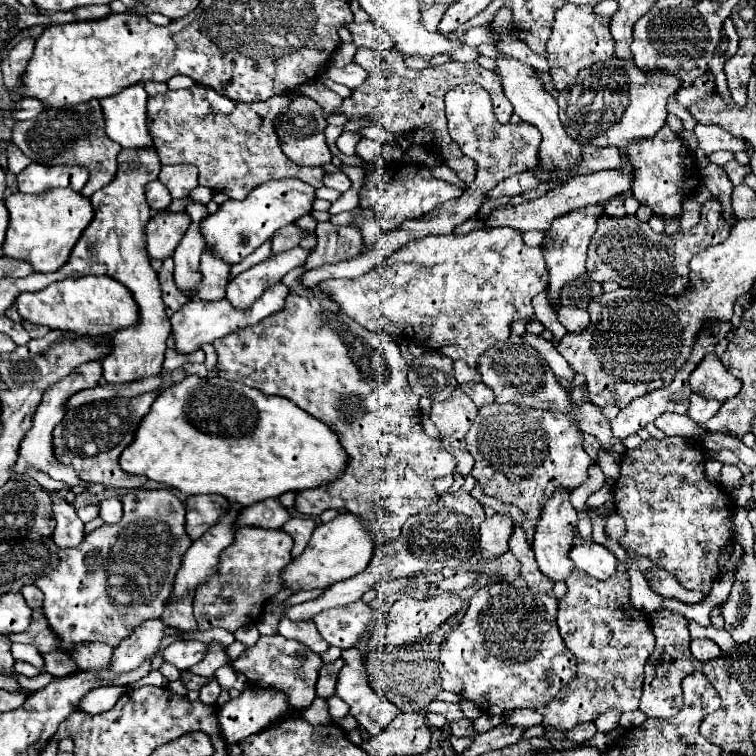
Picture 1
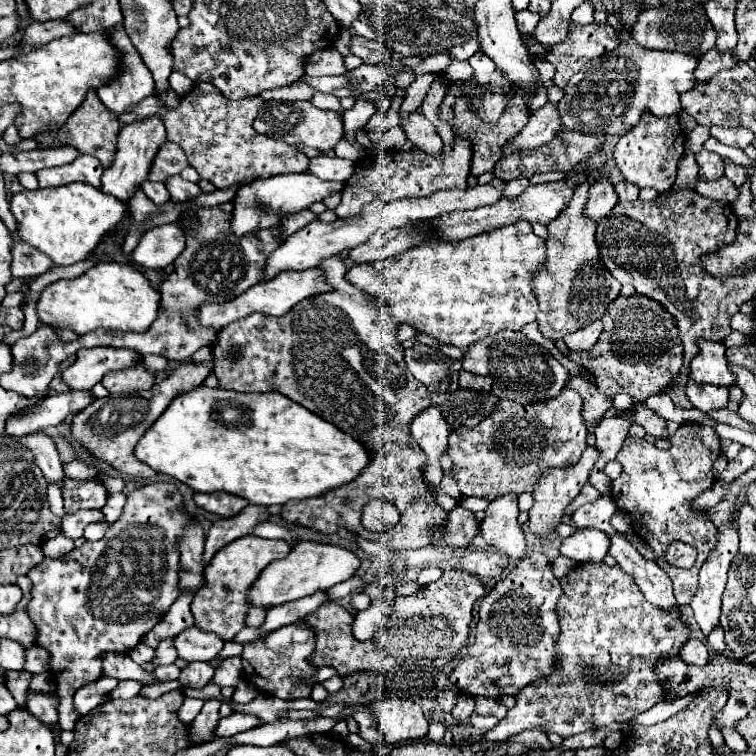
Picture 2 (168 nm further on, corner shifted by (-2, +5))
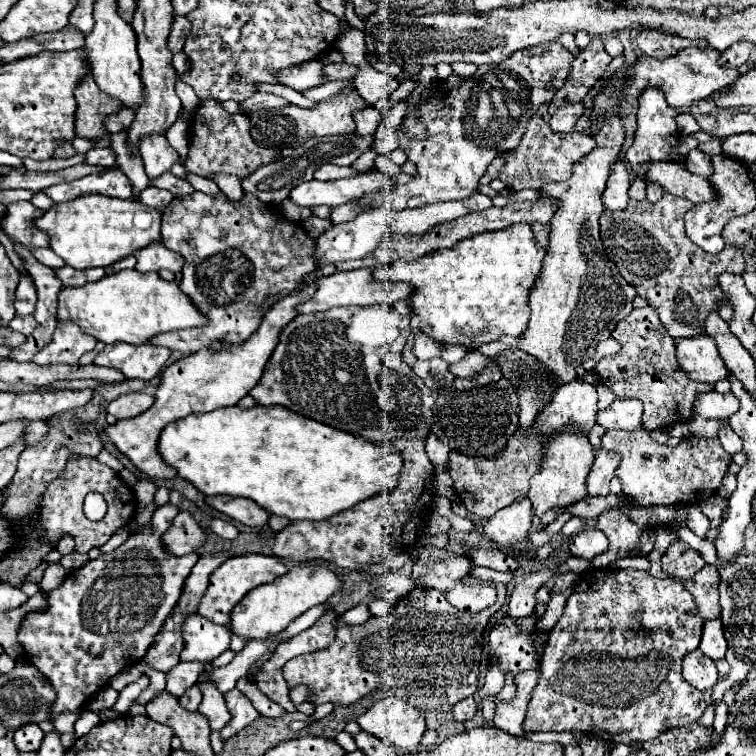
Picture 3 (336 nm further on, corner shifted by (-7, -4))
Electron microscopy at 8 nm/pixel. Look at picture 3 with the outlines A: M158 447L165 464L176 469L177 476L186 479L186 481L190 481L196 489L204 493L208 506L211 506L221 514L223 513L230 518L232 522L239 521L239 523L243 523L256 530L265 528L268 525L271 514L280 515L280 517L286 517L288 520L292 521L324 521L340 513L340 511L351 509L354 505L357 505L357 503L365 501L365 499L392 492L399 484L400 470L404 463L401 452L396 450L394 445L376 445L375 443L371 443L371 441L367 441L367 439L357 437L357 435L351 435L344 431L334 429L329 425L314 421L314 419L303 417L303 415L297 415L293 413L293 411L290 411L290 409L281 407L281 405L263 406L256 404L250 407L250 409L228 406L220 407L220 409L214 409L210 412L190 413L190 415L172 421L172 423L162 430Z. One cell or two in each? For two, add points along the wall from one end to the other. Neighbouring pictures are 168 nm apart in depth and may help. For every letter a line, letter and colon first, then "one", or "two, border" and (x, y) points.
A: two, border (205, 496), (243, 496), (246, 499), (253, 500), (271, 513)

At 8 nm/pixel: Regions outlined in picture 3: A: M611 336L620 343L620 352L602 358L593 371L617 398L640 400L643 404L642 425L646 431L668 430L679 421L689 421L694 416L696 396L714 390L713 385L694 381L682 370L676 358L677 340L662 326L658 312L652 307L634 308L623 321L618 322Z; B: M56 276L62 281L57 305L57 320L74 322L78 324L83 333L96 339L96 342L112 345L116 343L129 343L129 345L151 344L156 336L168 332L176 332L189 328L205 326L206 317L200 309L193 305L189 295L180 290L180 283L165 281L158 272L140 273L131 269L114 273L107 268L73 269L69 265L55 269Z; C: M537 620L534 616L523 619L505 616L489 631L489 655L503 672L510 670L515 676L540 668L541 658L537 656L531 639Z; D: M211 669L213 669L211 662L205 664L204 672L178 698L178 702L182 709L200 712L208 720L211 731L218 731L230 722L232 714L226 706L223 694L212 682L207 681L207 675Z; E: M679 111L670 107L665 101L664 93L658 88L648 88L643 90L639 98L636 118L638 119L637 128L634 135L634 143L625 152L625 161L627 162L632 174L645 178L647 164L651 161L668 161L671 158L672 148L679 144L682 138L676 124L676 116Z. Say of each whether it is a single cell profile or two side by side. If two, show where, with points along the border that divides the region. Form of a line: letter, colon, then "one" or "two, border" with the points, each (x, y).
A: one
B: two, border (108, 270), (98, 280), (78, 286), (63, 287)
C: one
D: two, border (195, 681), (200, 688), (202, 696), (198, 710)
E: one

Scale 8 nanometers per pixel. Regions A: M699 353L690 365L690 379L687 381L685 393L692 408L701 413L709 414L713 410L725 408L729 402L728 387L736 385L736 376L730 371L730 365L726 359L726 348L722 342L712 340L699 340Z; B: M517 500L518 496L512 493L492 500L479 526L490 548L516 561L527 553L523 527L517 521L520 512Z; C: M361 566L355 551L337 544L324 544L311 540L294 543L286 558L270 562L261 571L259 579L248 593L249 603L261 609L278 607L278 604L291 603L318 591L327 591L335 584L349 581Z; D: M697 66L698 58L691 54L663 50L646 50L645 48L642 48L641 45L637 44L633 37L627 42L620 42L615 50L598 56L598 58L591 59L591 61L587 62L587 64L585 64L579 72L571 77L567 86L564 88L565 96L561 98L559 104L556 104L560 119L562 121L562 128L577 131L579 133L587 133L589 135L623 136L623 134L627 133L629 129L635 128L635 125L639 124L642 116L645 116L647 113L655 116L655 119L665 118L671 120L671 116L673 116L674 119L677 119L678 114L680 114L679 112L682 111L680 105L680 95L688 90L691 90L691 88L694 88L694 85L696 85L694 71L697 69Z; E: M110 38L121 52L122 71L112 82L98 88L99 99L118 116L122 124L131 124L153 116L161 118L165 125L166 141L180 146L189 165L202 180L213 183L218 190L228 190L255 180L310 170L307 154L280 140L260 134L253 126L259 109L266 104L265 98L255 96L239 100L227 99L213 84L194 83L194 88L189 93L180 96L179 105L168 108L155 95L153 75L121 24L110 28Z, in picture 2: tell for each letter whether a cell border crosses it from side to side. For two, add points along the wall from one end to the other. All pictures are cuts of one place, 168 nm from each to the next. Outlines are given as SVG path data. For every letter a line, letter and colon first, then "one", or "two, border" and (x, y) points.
A: two, border (690, 379), (696, 383), (723, 385), (727, 388)
B: one
C: one
D: one
E: two, border (154, 95), (151, 94), (144, 97), (129, 111), (118, 117)

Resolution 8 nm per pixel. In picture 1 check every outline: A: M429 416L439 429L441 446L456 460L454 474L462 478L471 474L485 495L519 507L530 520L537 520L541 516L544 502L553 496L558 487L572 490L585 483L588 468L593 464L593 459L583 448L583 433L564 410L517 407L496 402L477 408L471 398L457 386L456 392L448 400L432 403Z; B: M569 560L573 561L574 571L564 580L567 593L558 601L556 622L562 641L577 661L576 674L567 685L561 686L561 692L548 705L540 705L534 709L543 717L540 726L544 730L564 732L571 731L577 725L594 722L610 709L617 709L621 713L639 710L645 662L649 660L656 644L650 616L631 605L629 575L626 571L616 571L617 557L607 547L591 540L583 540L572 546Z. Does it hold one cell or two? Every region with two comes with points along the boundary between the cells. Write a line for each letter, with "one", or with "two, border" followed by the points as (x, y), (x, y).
A: two, border (479, 408), (474, 421), (464, 434), (465, 448), (473, 459), (471, 473)
B: two, border (574, 568), (576, 567), (600, 579), (604, 579), (613, 572), (616, 572)

